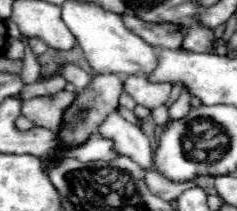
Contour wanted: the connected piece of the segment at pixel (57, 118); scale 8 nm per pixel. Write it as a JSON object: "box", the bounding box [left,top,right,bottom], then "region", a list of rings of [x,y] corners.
{"box":[22,90,76,132],"region":[[[66,90],[54,94],[54,98],[50,96],[30,98],[28,102],[22,102],[22,114],[28,120],[32,120],[36,126],[58,132],[64,126],[64,112],[70,108],[74,98],[76,94],[66,92]]]}

